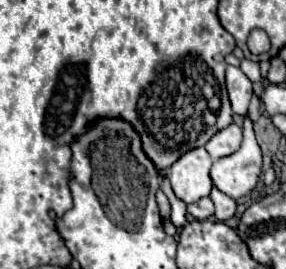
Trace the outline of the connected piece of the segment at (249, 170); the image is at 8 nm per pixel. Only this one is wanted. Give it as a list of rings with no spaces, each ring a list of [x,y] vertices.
[[[244,115],[244,141],[242,147],[226,155],[224,159],[216,159],[212,163],[212,183],[216,189],[226,193],[232,199],[244,197],[248,191],[252,191],[258,183],[258,177],[262,173],[262,153],[254,137],[252,121],[248,115]]]

